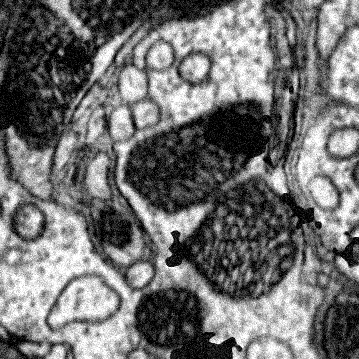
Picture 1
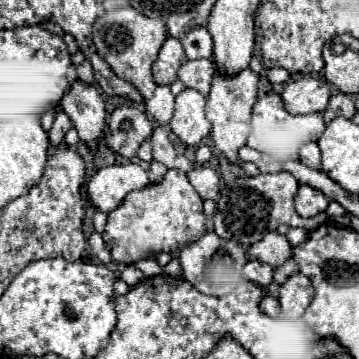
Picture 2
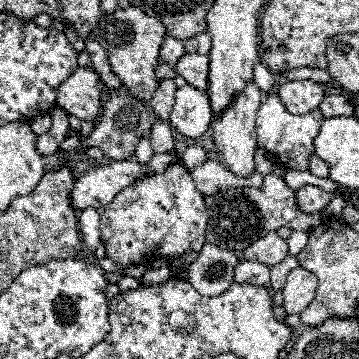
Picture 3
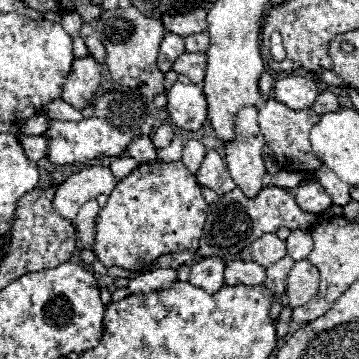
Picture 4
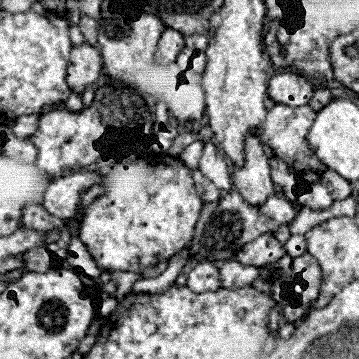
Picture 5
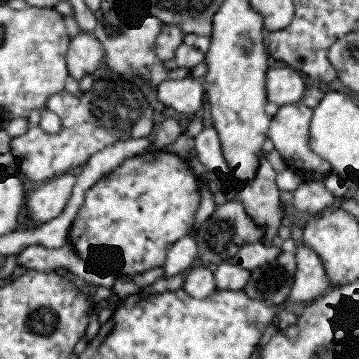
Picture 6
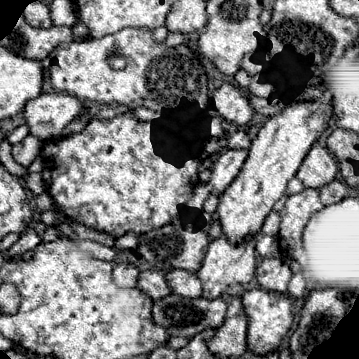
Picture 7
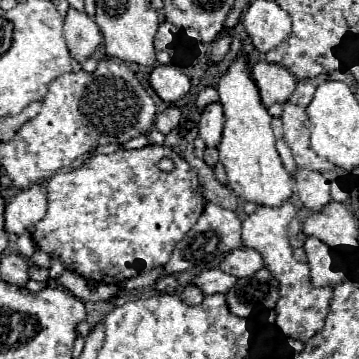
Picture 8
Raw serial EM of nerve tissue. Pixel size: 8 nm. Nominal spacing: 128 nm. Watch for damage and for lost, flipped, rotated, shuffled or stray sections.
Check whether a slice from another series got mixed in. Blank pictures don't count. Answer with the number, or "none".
1

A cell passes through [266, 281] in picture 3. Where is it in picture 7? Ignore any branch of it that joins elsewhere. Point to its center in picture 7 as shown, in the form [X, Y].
[151, 282]

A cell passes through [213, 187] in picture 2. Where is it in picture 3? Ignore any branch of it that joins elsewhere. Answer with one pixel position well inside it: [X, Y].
[212, 178]

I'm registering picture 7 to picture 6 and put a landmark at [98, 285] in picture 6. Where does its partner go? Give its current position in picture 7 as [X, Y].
[50, 211]

